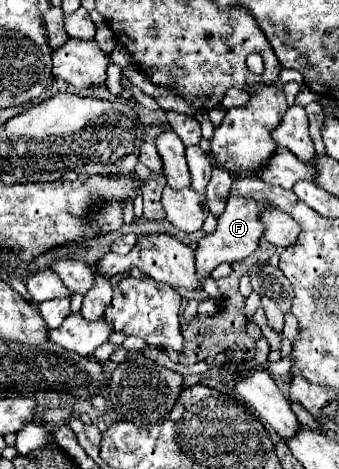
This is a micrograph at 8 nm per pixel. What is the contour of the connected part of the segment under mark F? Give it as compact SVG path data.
M232 196L226 202L226 210L218 216L218 226L212 234L206 234L200 238L198 248L196 248L196 276L198 276L198 290L202 290L204 280L210 278L210 272L222 264L222 262L238 262L248 258L256 248L258 248L258 240L264 232L264 226L260 222L260 212L262 208L266 208L266 204L258 204L254 200L248 198L240 198L240 196Z

